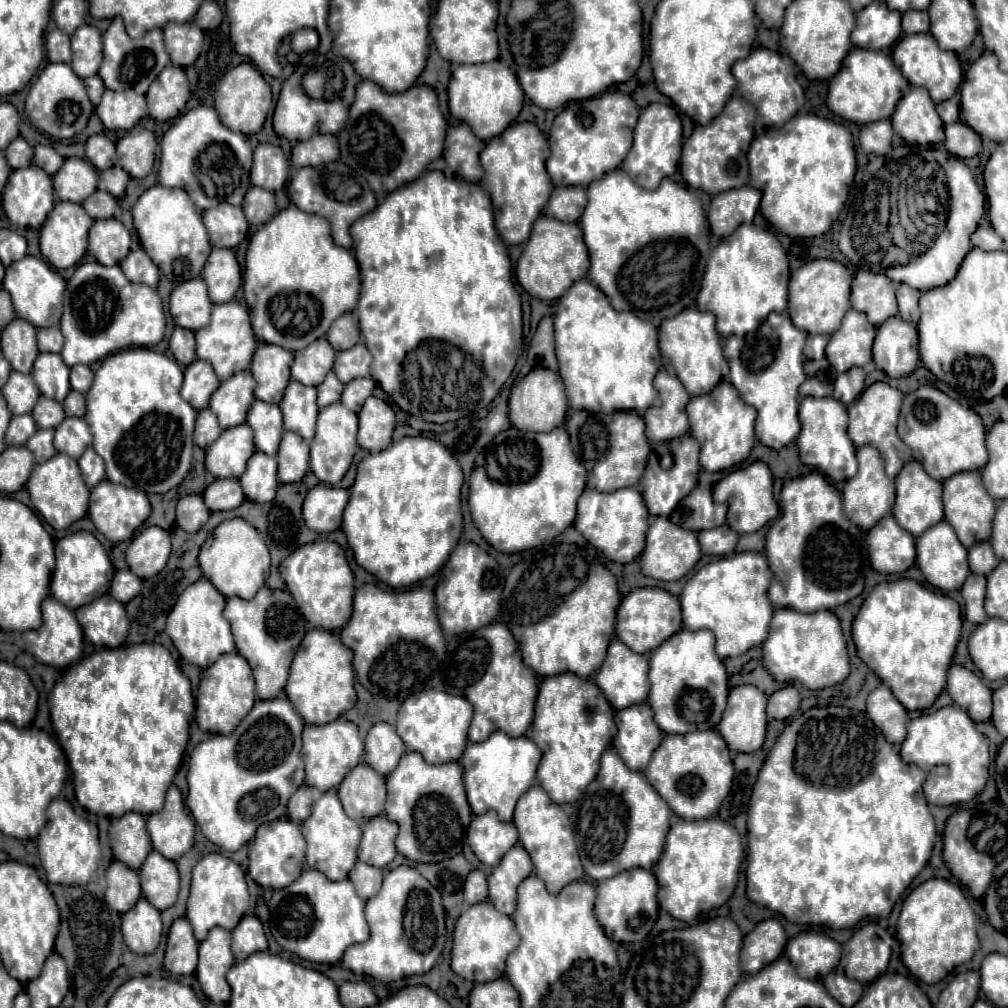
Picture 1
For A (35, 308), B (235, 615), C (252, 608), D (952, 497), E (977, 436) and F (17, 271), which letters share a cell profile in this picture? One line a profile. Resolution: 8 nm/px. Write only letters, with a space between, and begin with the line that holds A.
A F
B C
D
E

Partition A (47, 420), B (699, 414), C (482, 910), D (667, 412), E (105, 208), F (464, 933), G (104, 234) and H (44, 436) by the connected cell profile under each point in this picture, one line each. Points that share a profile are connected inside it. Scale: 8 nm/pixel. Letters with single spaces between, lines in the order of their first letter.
A
B
C F
D
E
G
H

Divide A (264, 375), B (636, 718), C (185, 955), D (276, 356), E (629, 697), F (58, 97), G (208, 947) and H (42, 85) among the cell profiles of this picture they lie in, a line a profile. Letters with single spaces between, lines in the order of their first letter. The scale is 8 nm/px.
A D
B
C
E
F H
G

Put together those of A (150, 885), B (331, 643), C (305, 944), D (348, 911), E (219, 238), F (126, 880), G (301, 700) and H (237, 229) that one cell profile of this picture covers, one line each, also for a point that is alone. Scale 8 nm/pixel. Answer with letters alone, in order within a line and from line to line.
A
B G
C D
E H
F

